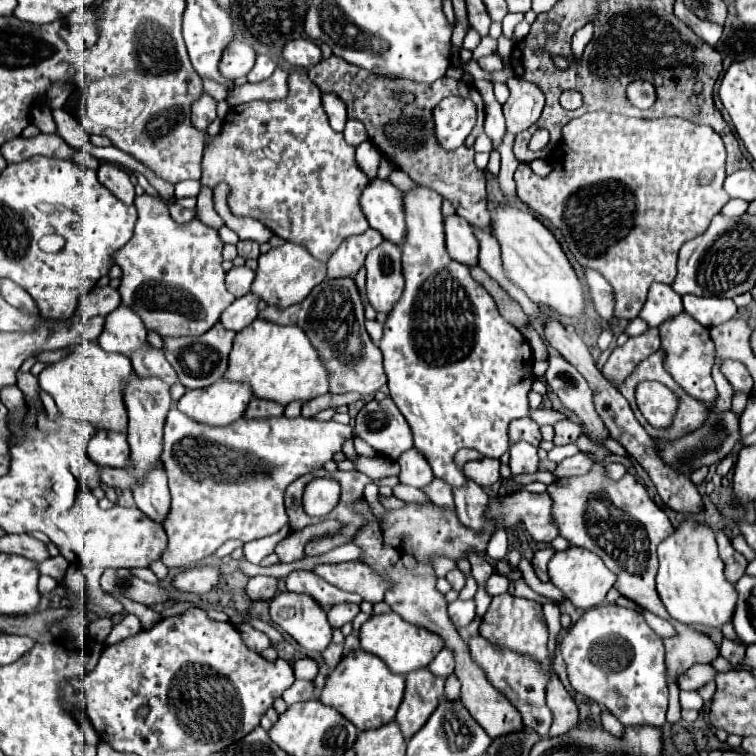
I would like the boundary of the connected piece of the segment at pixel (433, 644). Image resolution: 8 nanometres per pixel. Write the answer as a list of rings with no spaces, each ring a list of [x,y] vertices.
[[[396,612],[372,616],[360,628],[360,648],[378,656],[392,674],[408,674],[412,670],[426,668],[436,658],[438,650],[442,650],[442,646],[444,646],[444,642],[440,636],[436,636],[420,626],[408,624]]]

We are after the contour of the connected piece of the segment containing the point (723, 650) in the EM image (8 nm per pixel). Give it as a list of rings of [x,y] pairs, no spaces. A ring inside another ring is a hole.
[[[724,638],[724,640],[722,640],[722,644],[720,644],[720,656],[724,656],[726,660],[730,660],[732,664],[742,662],[744,652],[746,652],[746,646],[742,646],[742,644],[734,642],[734,640]]]

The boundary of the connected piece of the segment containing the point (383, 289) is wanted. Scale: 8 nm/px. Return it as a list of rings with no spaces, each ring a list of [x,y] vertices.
[[[384,240],[366,256],[366,292],[376,312],[388,314],[402,296],[404,278],[400,256],[400,248],[390,240]]]

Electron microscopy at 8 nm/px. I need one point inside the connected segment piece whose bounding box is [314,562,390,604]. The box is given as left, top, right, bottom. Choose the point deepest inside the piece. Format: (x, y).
(351, 576)

